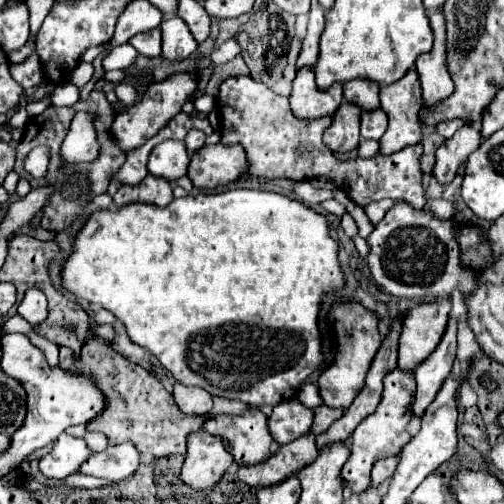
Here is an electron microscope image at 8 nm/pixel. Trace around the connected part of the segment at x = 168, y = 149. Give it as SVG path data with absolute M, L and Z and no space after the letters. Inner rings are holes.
M163 141L159 143L151 155L147 169L151 175L167 179L171 185L177 183L183 175L187 175L189 167L189 153L183 141Z

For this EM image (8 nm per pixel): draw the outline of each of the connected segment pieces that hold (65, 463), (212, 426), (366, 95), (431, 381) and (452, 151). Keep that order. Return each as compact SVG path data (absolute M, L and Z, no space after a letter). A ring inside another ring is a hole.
M63 433L53 445L53 449L39 461L39 469L45 477L63 481L69 475L79 473L81 463L87 461L91 453L93 451L87 447L83 439Z
M251 409L245 415L211 415L211 419L205 423L203 429L207 433L223 439L227 451L233 455L233 461L237 465L257 465L271 457L269 445L271 445L273 437L267 427L267 417L259 409Z
M355 79L343 85L345 89L345 99L349 103L359 105L363 111L375 111L379 109L379 85L363 79Z
M451 319L437 349L425 359L425 363L421 363L415 369L417 391L413 401L413 413L417 419L423 417L425 409L435 399L439 387L449 377L453 361L455 361L455 353L457 353L457 321Z
M471 125L461 127L451 139L445 141L445 147L437 149L437 163L433 169L433 177L441 185L451 183L457 175L457 169L481 145L481 139L483 139L483 135L475 127L471 127Z

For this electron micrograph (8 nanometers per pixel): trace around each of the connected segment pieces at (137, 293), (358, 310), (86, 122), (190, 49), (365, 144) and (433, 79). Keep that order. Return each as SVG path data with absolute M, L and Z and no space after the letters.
M233 189L217 195L187 195L183 199L173 199L163 209L151 205L127 205L119 211L93 213L75 237L73 253L63 267L63 285L83 303L93 303L95 307L109 309L125 325L131 341L147 347L161 361L161 365L171 371L175 381L201 387L215 397L249 403L251 407L279 405L283 399L295 397L297 389L305 383L305 379L315 373L325 361L325 355L321 351L319 311L323 305L323 297L331 291L343 289L345 285L343 271L337 259L337 249L339 245L329 235L327 219L309 209L307 205L285 195L251 189Z
M345 303L333 307L329 321L333 321L335 351L333 351L331 365L319 377L319 393L327 407L347 409L357 397L357 393L363 389L365 375L371 367L371 359L375 357L381 345L381 335L377 329L379 319L375 313L369 313L361 303Z
M77 113L61 145L61 159L65 163L81 163L81 161L89 163L95 161L97 155L99 155L99 141L93 129L91 115Z
M179 17L163 19L161 31L163 31L163 57L171 61L183 61L195 53L199 43L191 35L191 31L185 27L183 19Z
M374 139L363 140L358 148L358 156L369 158L379 152L379 141Z
M437 9L429 21L433 29L433 49L421 55L415 63L423 89L423 107L435 107L435 103L441 103L455 91L445 67L445 19L441 9Z

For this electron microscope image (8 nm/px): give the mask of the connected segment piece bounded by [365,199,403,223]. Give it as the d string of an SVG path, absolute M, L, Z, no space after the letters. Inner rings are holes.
M383 199L383 201L377 201L377 203L369 203L369 205L365 207L365 213L367 213L367 217L369 217L373 223L377 223L377 221L383 219L385 211L389 211L389 207L393 207L395 203L403 203L403 201L399 201L399 199Z

